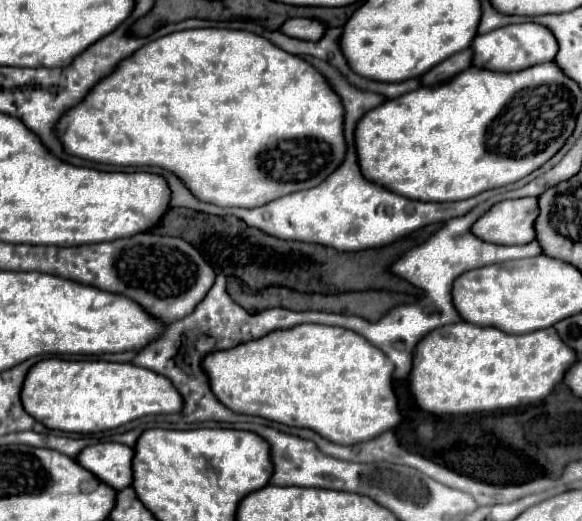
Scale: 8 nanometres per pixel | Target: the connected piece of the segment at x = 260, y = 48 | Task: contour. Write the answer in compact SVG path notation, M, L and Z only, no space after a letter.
M196 28L196 30L180 30L158 40L148 42L142 50L136 50L130 58L124 58L112 74L102 78L74 110L66 110L66 114L56 122L58 140L64 142L64 150L72 156L86 158L92 162L102 164L116 164L116 166L160 166L176 174L184 186L202 202L210 202L216 206L238 206L238 208L258 208L266 202L272 202L280 196L306 190L318 186L332 174L340 162L344 160L346 142L342 136L342 104L338 96L332 94L326 78L302 58L288 54L274 46L270 40L256 36L246 30L228 30L228 28Z

